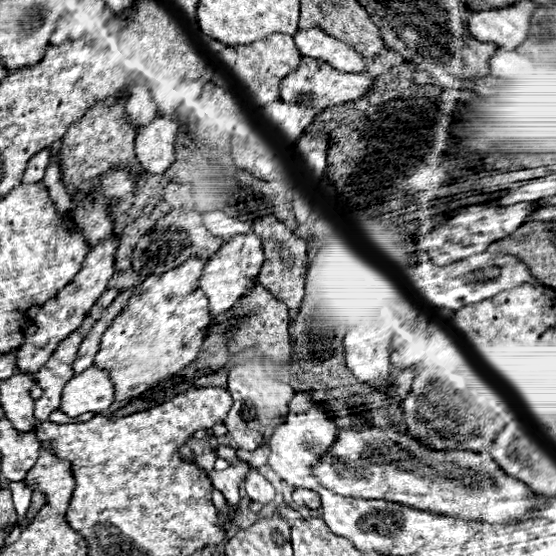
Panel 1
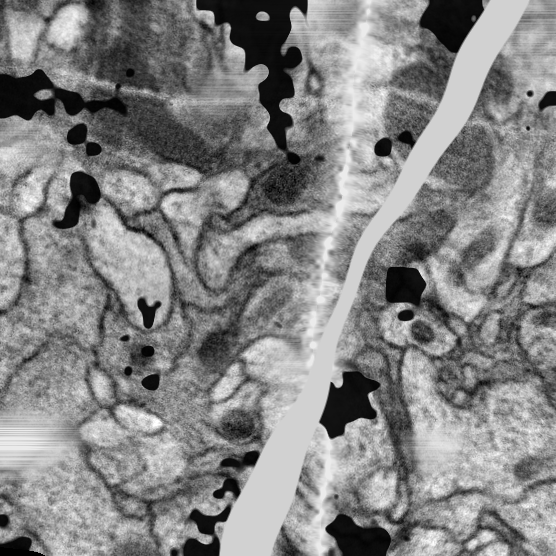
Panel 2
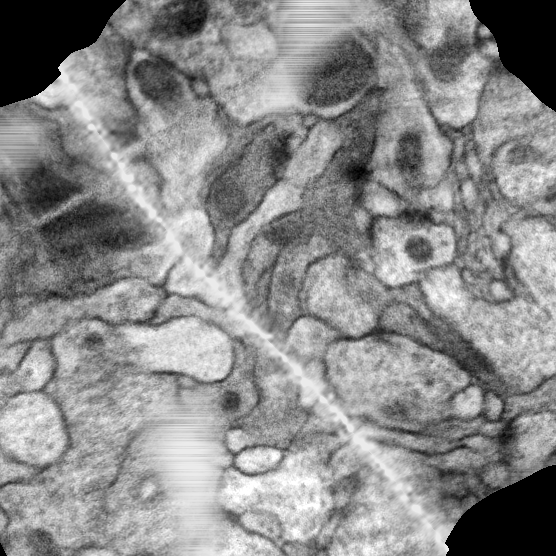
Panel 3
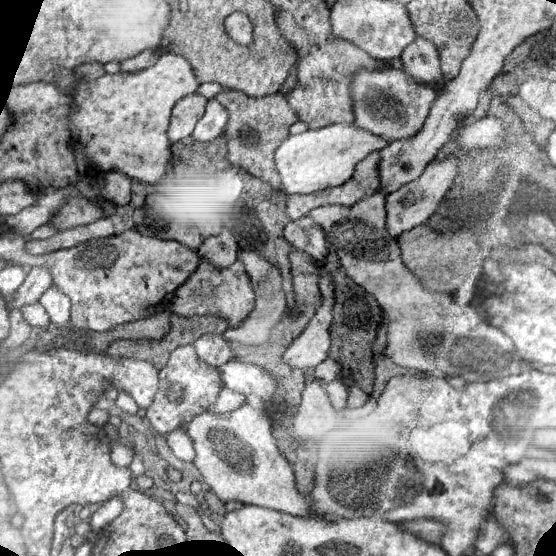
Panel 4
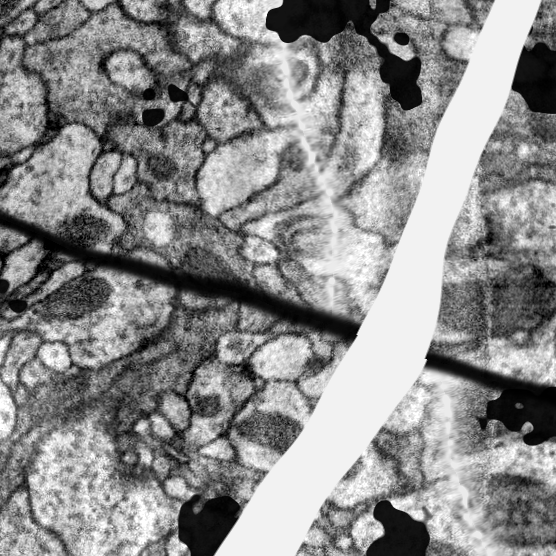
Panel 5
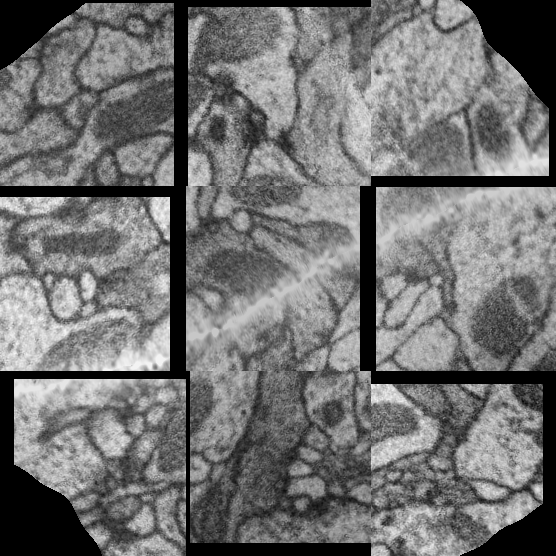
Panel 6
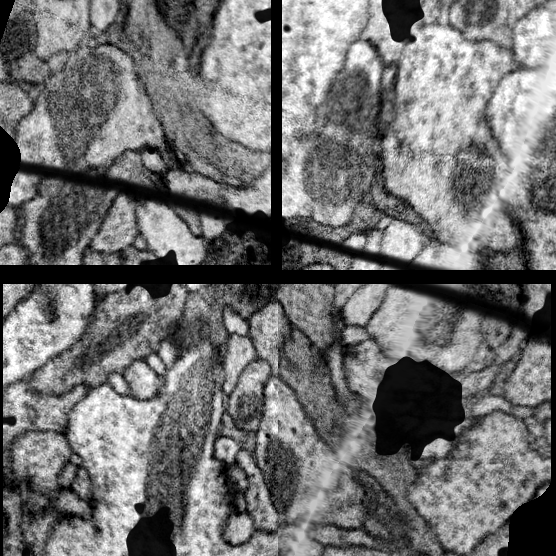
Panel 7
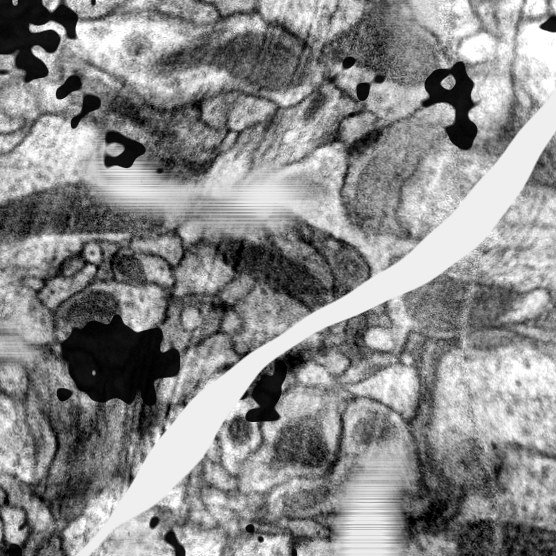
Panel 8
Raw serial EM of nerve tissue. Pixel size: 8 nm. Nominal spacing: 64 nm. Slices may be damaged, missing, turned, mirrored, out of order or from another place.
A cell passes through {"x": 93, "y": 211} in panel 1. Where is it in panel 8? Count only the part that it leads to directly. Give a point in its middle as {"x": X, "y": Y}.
{"x": 93, "y": 254}

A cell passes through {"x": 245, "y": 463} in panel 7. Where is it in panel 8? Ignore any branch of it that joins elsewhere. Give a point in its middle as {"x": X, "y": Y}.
{"x": 60, "y": 288}

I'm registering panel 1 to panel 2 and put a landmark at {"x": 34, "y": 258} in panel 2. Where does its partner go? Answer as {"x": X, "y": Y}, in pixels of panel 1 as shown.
{"x": 254, "y": 47}

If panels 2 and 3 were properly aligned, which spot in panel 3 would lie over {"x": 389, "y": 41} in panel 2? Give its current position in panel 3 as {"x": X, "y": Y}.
{"x": 258, "y": 20}

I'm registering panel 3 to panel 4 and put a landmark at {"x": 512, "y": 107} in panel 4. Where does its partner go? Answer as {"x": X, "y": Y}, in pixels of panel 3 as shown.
{"x": 5, "y": 275}

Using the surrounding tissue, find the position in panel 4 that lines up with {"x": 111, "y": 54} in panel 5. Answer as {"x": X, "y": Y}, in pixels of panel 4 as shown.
{"x": 230, "y": 7}

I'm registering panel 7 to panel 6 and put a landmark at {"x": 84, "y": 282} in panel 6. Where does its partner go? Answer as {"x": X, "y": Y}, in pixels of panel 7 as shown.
{"x": 146, "y": 359}

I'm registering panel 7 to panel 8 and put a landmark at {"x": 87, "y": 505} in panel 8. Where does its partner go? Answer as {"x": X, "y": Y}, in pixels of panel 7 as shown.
{"x": 430, "y": 517}

